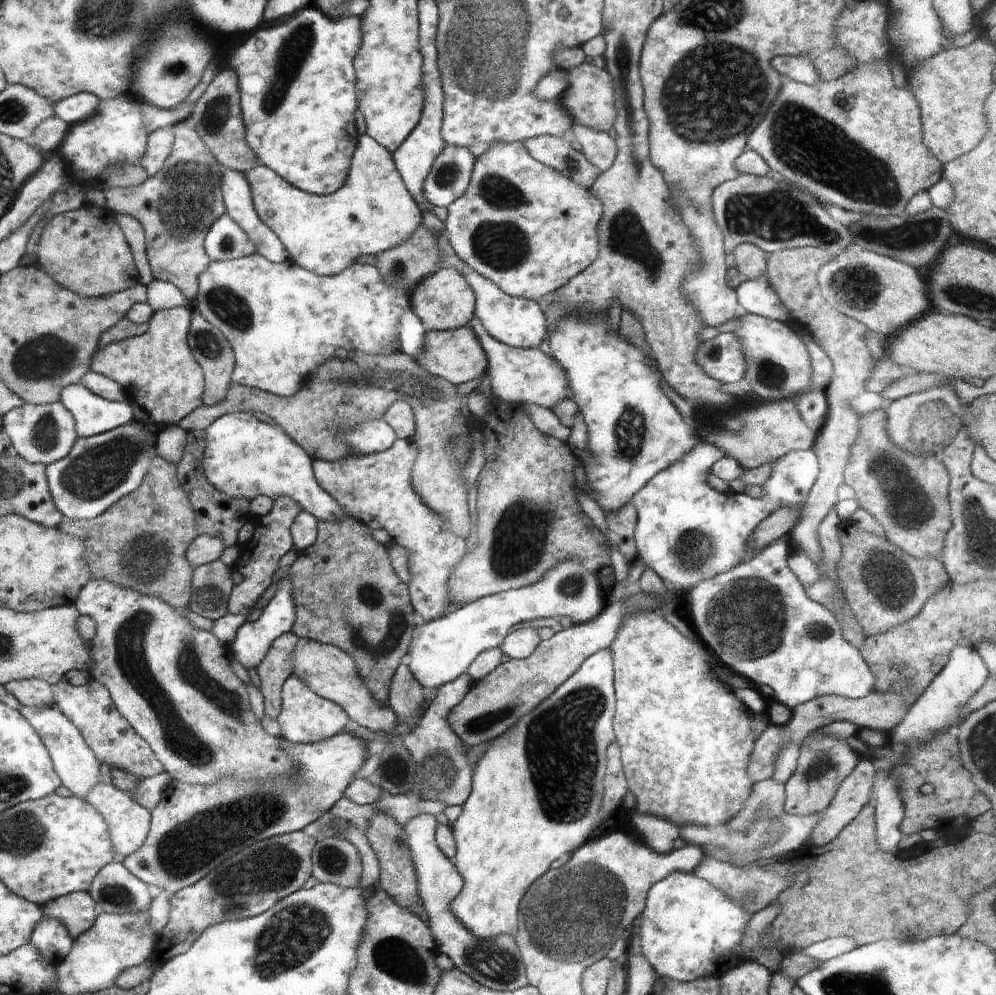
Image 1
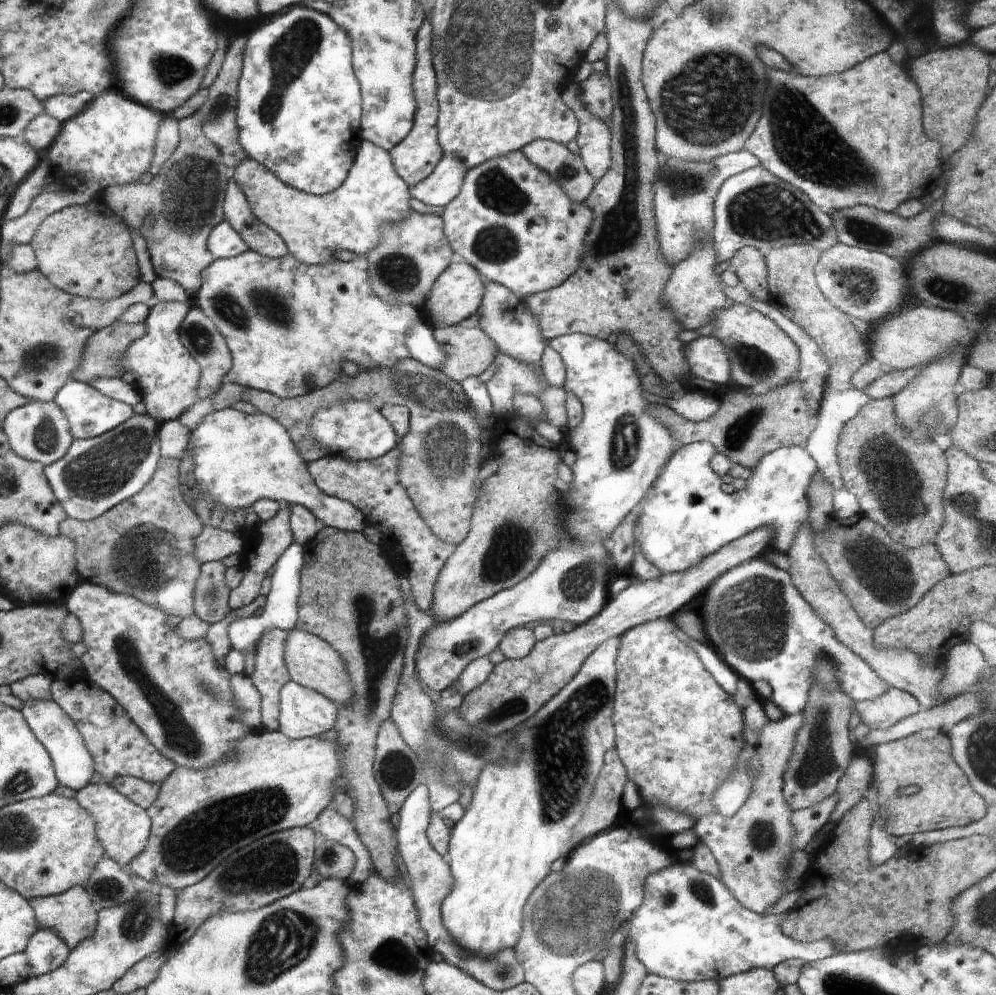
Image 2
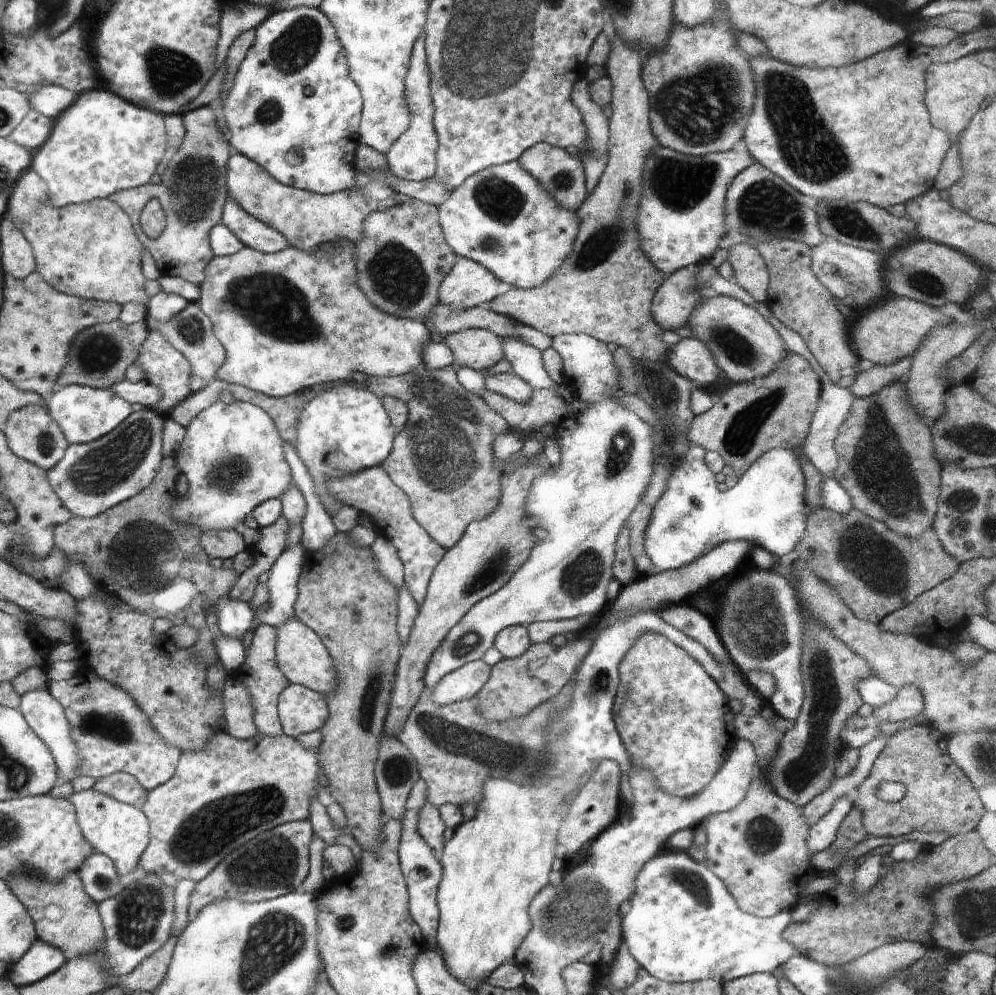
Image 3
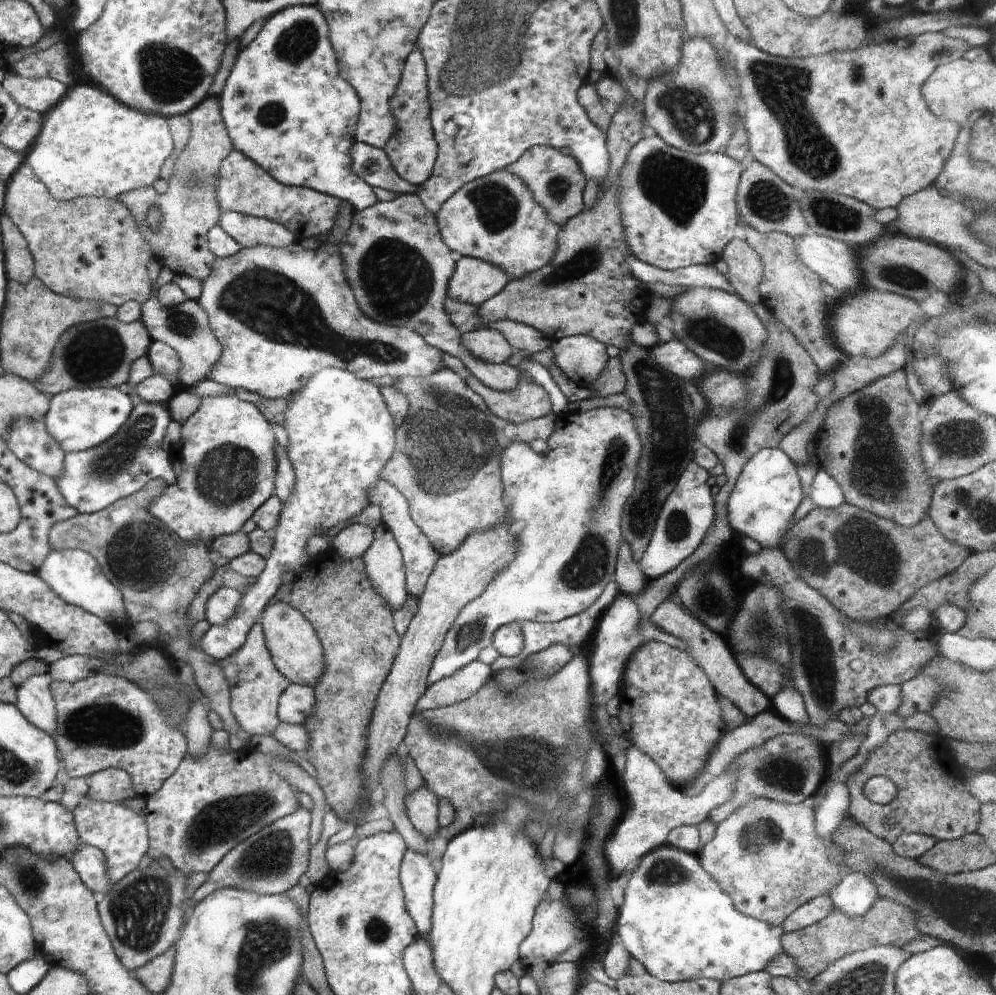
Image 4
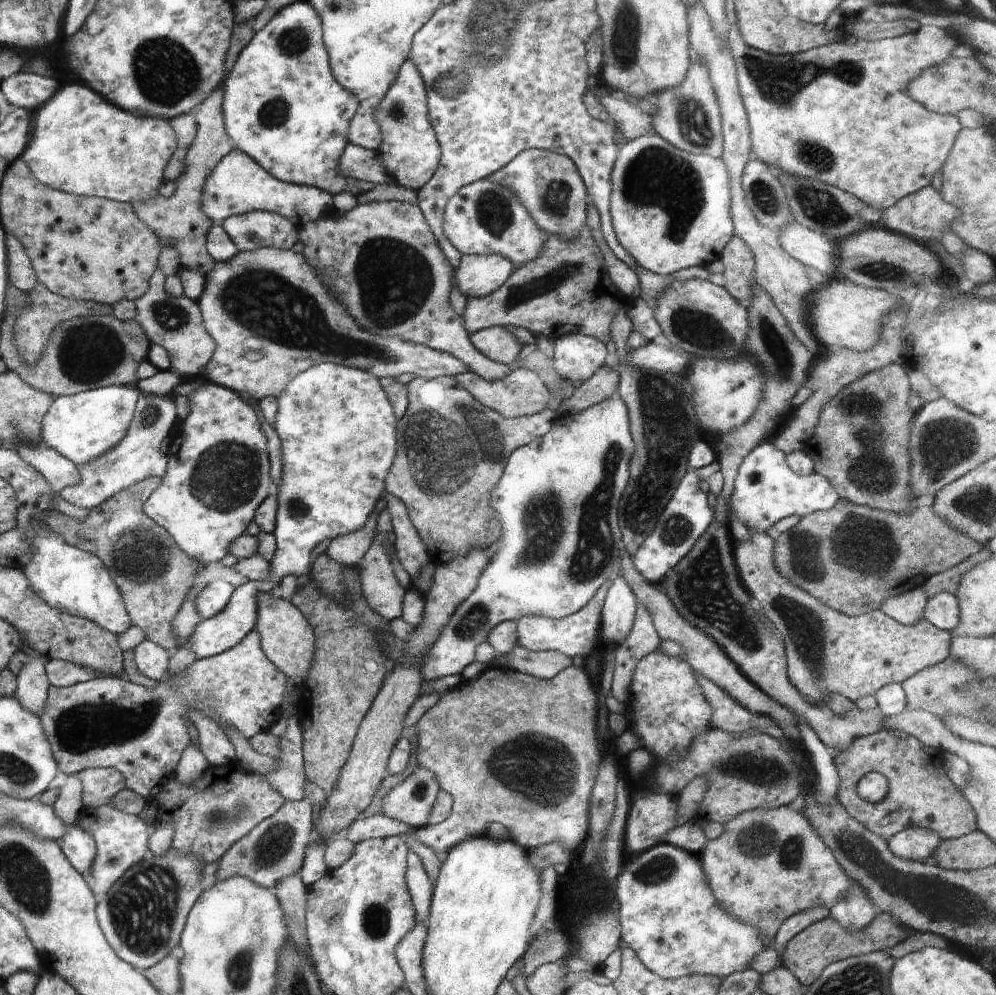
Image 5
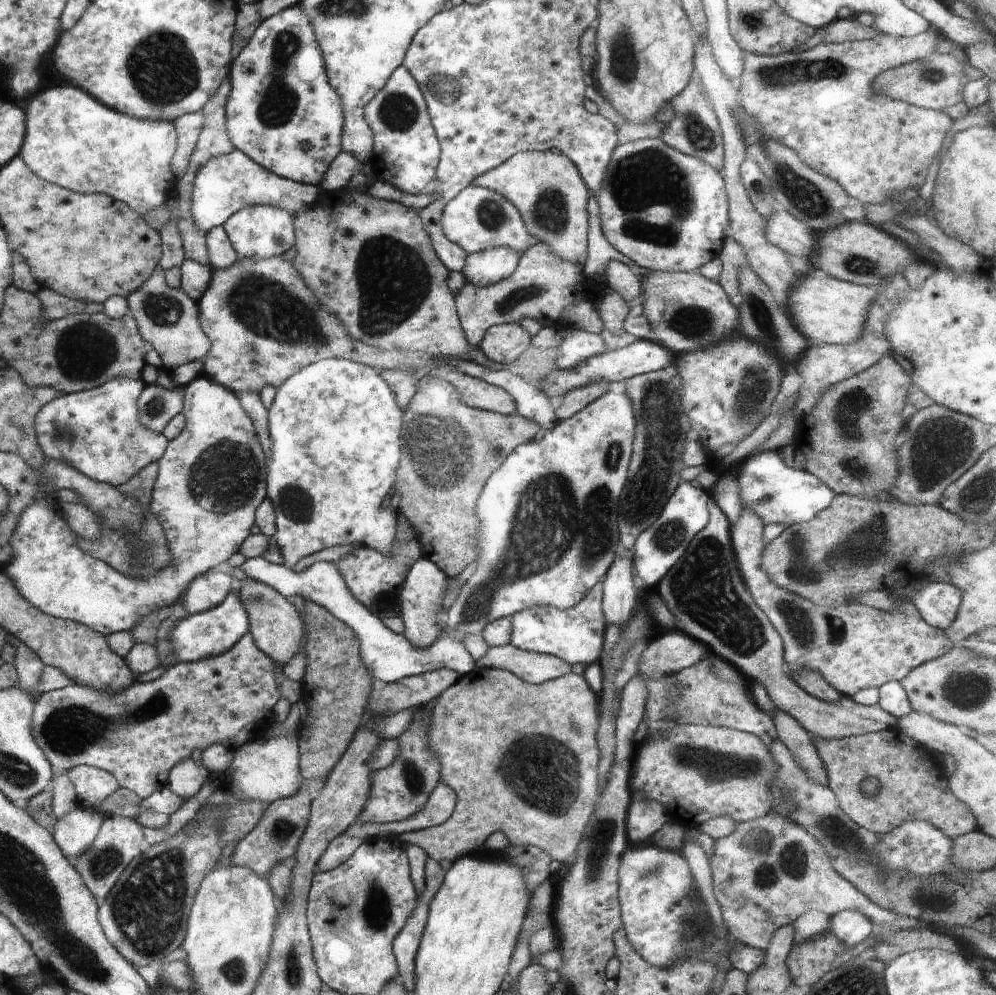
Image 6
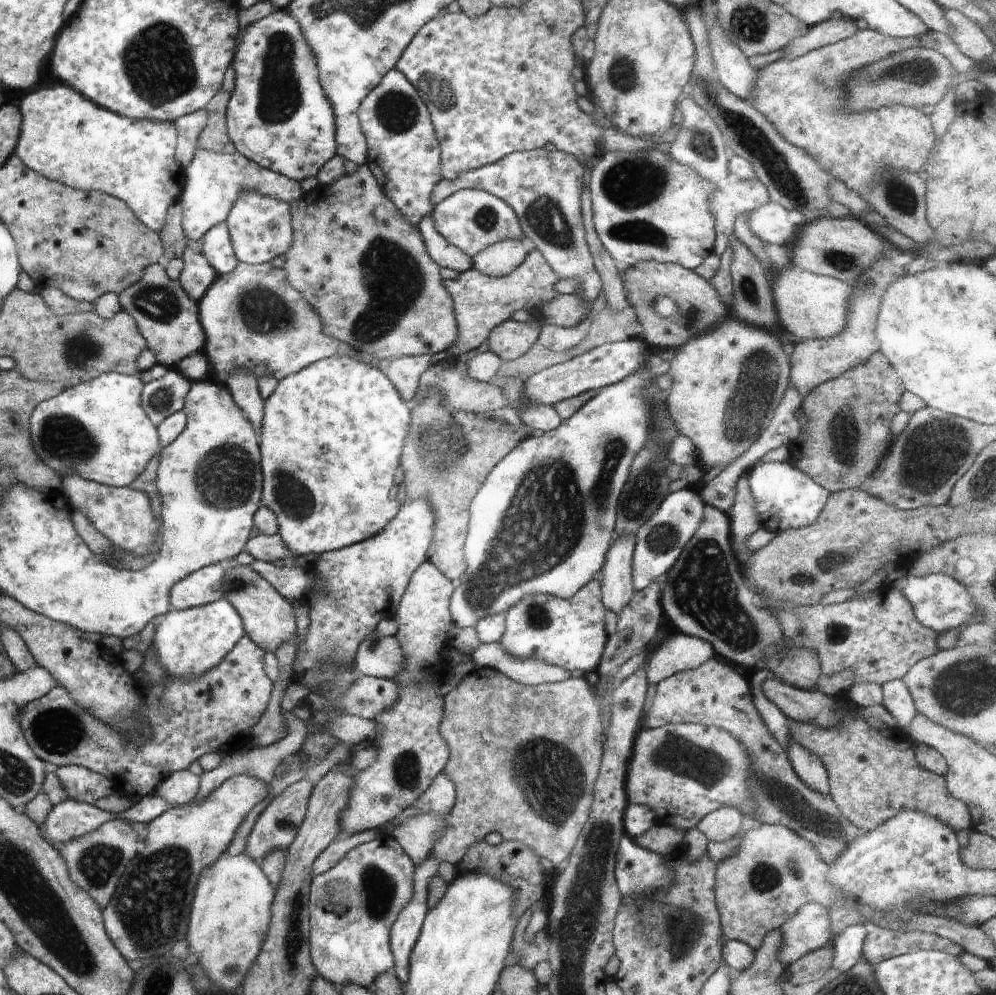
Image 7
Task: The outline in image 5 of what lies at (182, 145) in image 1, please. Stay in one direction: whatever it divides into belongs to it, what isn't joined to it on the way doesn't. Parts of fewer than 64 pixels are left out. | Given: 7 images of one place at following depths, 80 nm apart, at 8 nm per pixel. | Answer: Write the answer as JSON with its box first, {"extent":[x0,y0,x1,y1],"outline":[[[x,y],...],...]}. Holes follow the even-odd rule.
{"extent":[132,86,234,275],"outline":[[[220,86],[212,95],[208,95],[203,104],[194,112],[197,131],[194,142],[185,156],[183,173],[174,181],[176,189],[170,197],[151,196],[151,199],[132,201],[132,208],[143,220],[148,228],[158,237],[161,250],[170,242],[177,250],[181,267],[198,271],[202,275],[208,274],[214,267],[216,260],[211,255],[207,235],[210,234],[213,220],[203,211],[204,187],[207,178],[215,170],[215,166],[234,150],[234,144],[228,136],[226,120],[223,115],[224,88]]]}

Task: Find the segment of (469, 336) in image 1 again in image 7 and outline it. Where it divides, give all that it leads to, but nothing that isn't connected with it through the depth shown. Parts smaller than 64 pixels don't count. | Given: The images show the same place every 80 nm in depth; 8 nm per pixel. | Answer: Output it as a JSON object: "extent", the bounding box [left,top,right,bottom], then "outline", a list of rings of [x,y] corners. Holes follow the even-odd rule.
{"extent":[489,317,541,360],"outline":[[[537,317],[532,324],[510,318],[490,331],[489,350],[502,359],[516,360],[537,342],[541,325]]]}

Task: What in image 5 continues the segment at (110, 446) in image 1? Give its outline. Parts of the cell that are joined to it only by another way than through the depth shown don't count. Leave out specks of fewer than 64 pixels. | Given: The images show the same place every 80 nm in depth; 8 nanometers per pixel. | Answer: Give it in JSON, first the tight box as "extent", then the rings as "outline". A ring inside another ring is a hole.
{"extent":[59,394,178,509],"outline":[[[140,394],[135,404],[134,418],[130,428],[118,446],[108,454],[99,456],[94,463],[76,465],[82,479],[68,485],[59,492],[70,504],[81,509],[102,506],[120,491],[127,491],[134,484],[150,477],[167,475],[168,459],[165,455],[164,440],[170,437],[172,428],[178,424],[177,406],[173,396],[151,397]]]}

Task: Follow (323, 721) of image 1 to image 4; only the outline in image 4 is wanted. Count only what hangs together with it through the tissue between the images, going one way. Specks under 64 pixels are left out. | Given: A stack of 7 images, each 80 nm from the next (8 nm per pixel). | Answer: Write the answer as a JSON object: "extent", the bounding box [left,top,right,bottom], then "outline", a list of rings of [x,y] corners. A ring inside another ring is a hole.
{"extent":[277,683,315,726],"outline":[[[290,683],[282,692],[277,706],[277,715],[284,724],[305,726],[315,714],[315,692],[312,687]]]}

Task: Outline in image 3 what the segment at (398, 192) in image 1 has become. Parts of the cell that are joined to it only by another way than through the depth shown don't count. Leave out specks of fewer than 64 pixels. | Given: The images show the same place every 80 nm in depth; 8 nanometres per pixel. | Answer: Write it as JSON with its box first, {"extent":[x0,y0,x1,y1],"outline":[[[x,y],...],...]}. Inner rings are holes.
{"extent":[227,153,398,253],"outline":[[[242,153],[231,155],[227,164],[227,192],[243,209],[266,226],[281,232],[288,246],[313,253],[324,242],[344,239],[356,243],[363,236],[364,219],[373,212],[385,211],[398,205],[395,190],[387,185],[386,177],[355,172],[357,187],[349,191],[321,195],[278,182],[265,168]]]}

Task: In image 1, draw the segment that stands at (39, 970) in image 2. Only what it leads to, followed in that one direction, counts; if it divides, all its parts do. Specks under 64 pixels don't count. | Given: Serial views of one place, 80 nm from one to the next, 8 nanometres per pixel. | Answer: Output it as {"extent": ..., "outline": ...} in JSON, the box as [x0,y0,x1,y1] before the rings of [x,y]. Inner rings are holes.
{"extent":[30,916,73,966],"outline":[[[44,916],[34,927],[30,940],[30,943],[34,943],[37,946],[37,949],[42,953],[42,956],[54,966],[59,965],[68,952],[70,952],[73,942],[73,936],[60,919]]]}

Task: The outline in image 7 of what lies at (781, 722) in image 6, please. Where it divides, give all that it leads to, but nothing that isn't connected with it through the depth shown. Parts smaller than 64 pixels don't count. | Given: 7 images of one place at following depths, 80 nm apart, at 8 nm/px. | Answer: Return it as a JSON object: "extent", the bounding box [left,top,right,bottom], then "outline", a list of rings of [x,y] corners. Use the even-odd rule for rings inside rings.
{"extent":[785,730,829,794],"outline":[[[790,730],[785,751],[796,774],[802,782],[806,783],[807,787],[822,794],[829,792],[829,776],[822,759],[809,751],[809,748],[805,747],[800,741],[790,737]]]}

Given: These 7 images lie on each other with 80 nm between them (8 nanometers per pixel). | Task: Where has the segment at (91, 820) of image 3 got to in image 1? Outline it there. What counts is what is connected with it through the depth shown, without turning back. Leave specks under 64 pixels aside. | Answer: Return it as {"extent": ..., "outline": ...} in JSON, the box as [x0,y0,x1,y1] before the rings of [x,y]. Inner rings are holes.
{"extent":[83,782,151,861],"outline":[[[98,782],[97,786],[83,798],[101,815],[107,824],[115,856],[121,861],[139,850],[146,842],[151,830],[151,811],[141,805],[130,793],[117,789],[114,785]]]}

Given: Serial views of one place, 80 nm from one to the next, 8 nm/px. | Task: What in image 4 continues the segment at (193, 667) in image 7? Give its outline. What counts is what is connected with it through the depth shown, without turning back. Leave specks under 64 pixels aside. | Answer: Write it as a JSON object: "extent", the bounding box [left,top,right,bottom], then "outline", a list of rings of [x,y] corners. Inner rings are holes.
{"extent":[201,368,396,661],"outline":[[[323,368],[305,383],[290,398],[289,409],[285,412],[285,424],[290,449],[288,456],[295,474],[294,492],[282,507],[282,512],[275,526],[274,544],[268,559],[263,561],[261,573],[255,584],[248,585],[242,591],[241,608],[237,616],[227,625],[212,625],[201,638],[201,647],[205,653],[217,661],[234,656],[243,648],[248,632],[256,623],[260,612],[268,605],[270,598],[278,592],[282,575],[286,571],[301,571],[308,562],[309,556],[304,549],[308,538],[318,528],[332,528],[356,516],[369,502],[366,500],[368,490],[381,477],[382,468],[390,460],[394,450],[394,432],[396,427],[393,418],[382,398],[379,388],[367,379],[335,368]]]}

